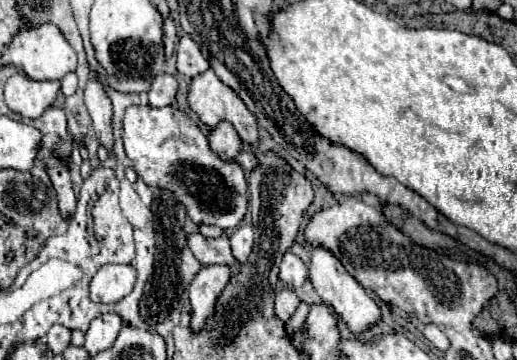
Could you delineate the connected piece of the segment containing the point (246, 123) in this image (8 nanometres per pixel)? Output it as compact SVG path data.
M207 69L201 75L195 75L189 83L189 91L187 91L187 101L189 107L199 115L199 119L203 123L207 123L209 127L215 127L215 123L219 123L219 119L227 119L239 133L241 141L245 143L257 143L259 135L257 135L257 121L255 115L247 109L247 105L239 99L239 95L235 91L231 91L231 87L227 87L217 75L215 71Z

